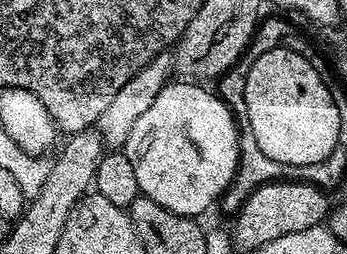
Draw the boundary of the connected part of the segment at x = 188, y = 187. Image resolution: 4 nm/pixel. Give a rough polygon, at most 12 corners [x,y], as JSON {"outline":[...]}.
{"outline":[[168,83],[123,144],[140,194],[214,206],[239,166],[231,108]]}

